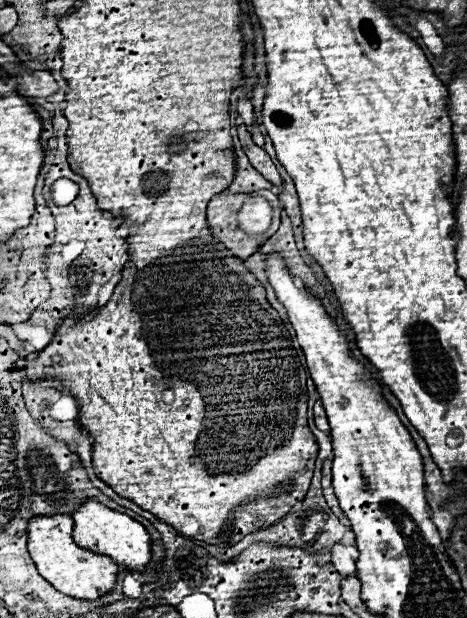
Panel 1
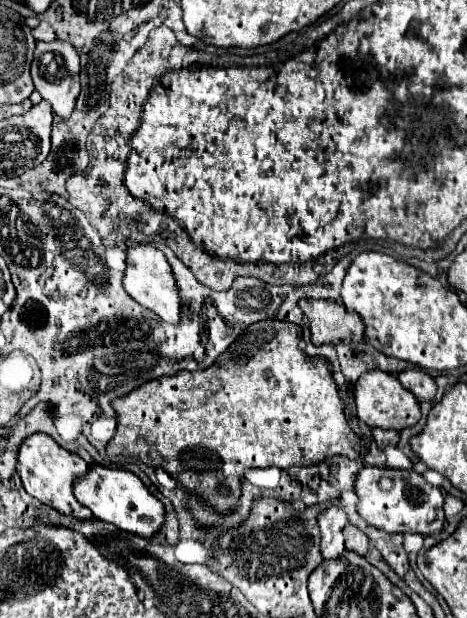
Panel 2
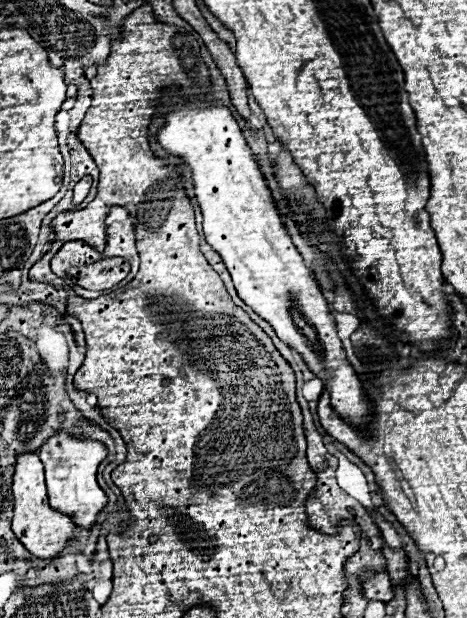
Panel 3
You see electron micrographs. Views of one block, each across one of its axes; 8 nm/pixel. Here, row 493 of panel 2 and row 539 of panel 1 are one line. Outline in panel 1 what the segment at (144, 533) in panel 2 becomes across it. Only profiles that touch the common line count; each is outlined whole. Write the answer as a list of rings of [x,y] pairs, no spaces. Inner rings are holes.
[[[88,498],[74,510],[72,520],[74,520],[72,538],[82,548],[110,556],[112,560],[116,560],[118,566],[124,566],[126,570],[142,572],[144,566],[150,562],[150,534],[146,532],[146,528],[140,522],[132,520],[130,516],[116,512],[112,508],[106,508],[96,498]]]

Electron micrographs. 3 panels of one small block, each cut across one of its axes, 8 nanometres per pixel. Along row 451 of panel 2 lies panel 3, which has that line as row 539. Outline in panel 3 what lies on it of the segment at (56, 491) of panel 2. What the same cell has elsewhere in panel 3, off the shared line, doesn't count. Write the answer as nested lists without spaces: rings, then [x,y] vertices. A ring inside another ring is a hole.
[[[22,452],[16,456],[16,466],[14,466],[14,476],[12,476],[12,496],[14,496],[12,530],[16,538],[34,556],[42,560],[56,558],[66,546],[68,538],[72,538],[74,522],[66,514],[50,508],[48,496],[46,496],[46,484],[44,484],[44,468],[36,452]]]

